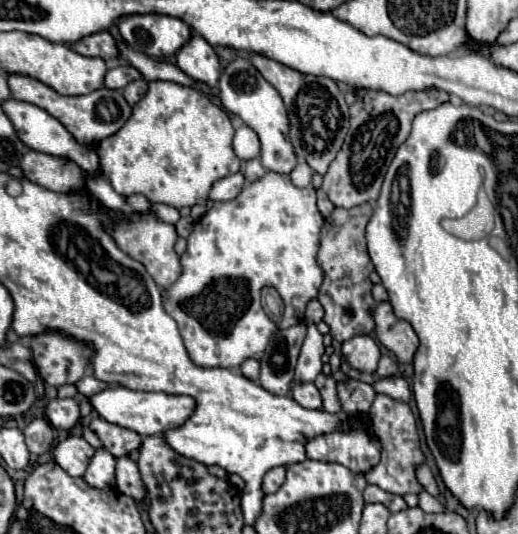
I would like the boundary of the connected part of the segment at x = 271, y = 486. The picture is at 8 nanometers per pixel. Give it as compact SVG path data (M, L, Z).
M275 467L271 469L265 477L263 477L263 493L269 495L269 493L275 493L281 485L283 485L283 479L285 479L285 467Z

